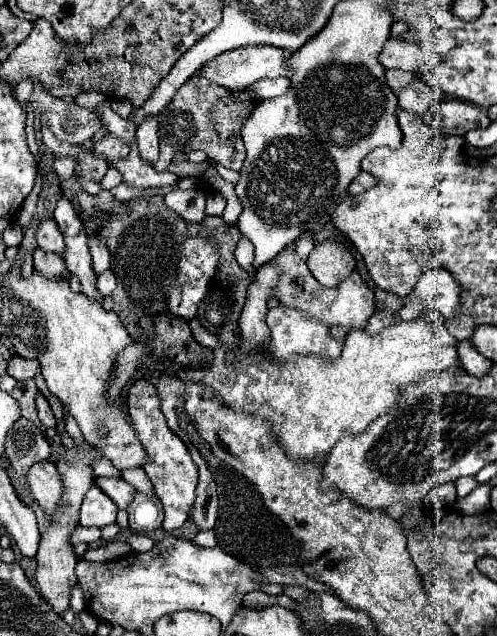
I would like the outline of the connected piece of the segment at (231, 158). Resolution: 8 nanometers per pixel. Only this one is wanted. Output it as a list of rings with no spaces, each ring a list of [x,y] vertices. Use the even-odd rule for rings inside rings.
[[[202,75],[188,79],[174,95],[174,99],[164,107],[164,111],[158,115],[160,121],[160,159],[154,163],[154,167],[158,171],[164,171],[166,165],[170,165],[172,157],[180,151],[194,151],[200,149],[208,155],[208,159],[212,163],[220,163],[228,169],[240,171],[242,163],[244,163],[244,143],[240,141],[240,137],[228,137],[228,139],[220,139],[214,121],[212,121],[212,107],[216,101],[224,101],[224,99],[234,99],[236,95],[224,87],[218,87],[214,83],[210,83],[208,79],[204,79]]]

